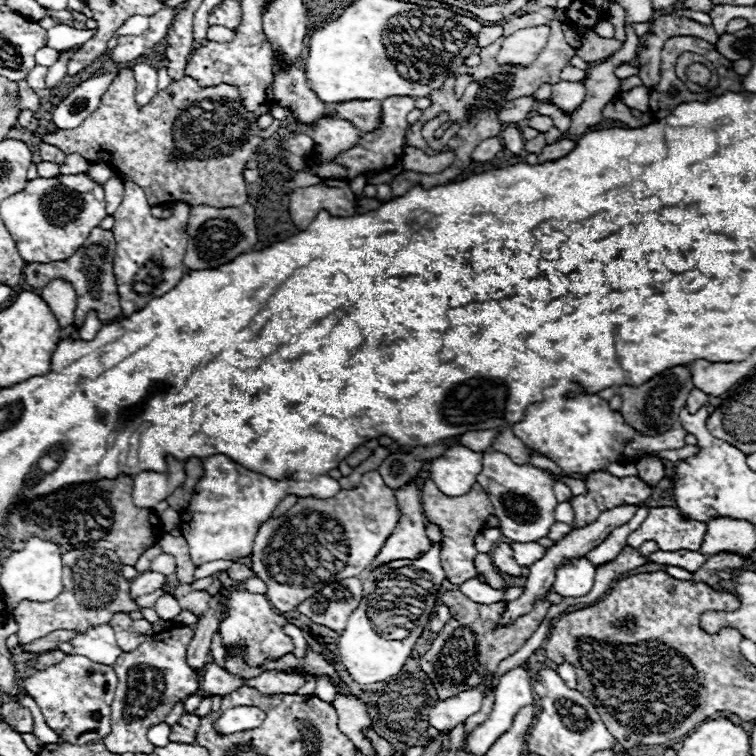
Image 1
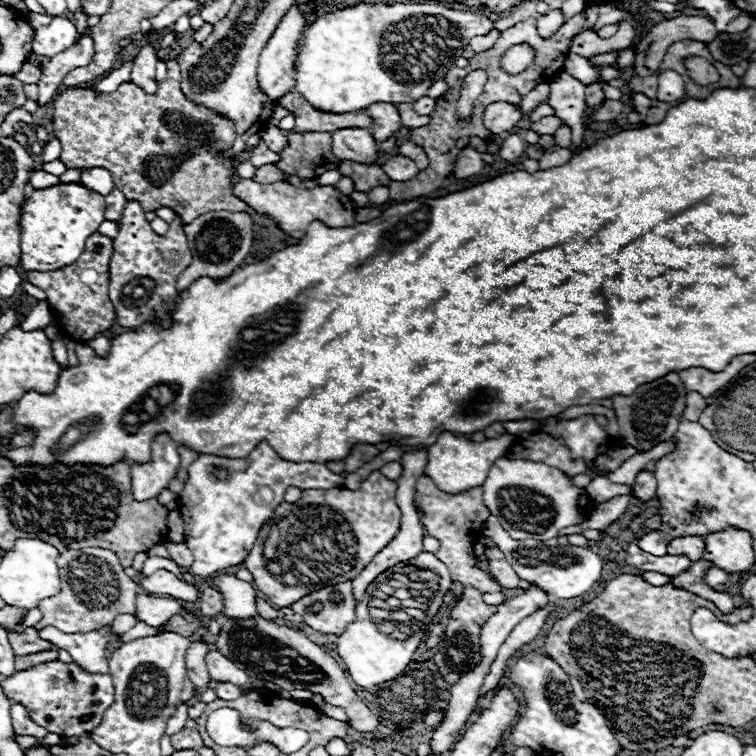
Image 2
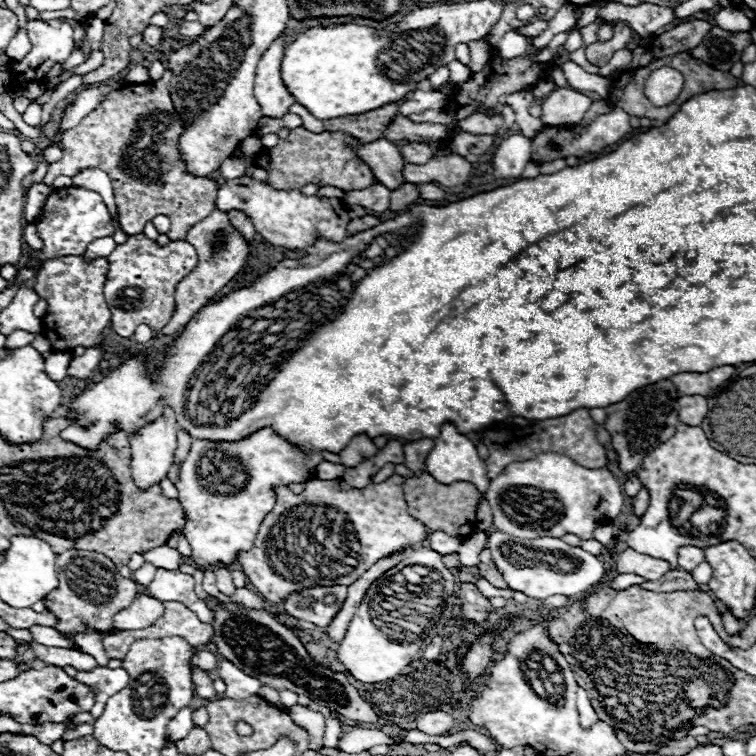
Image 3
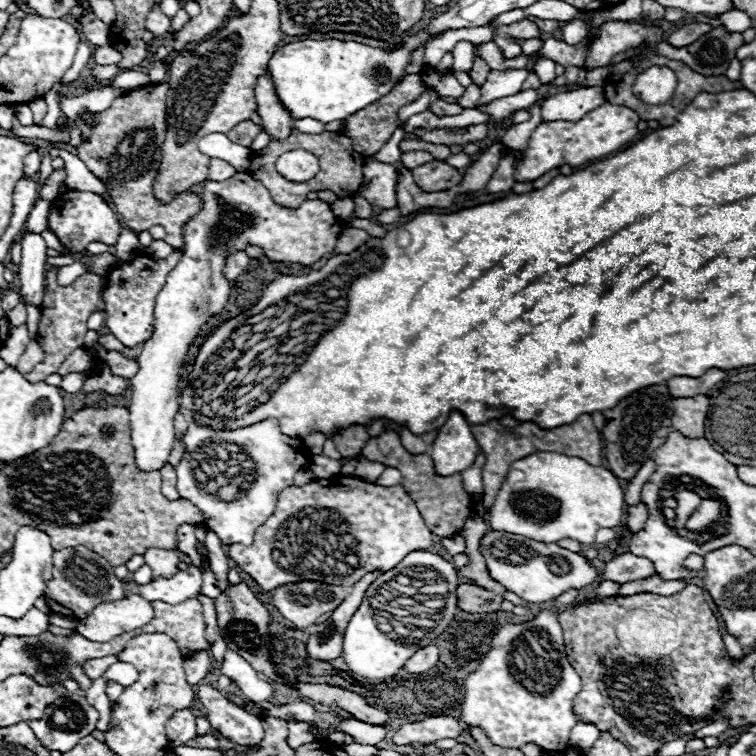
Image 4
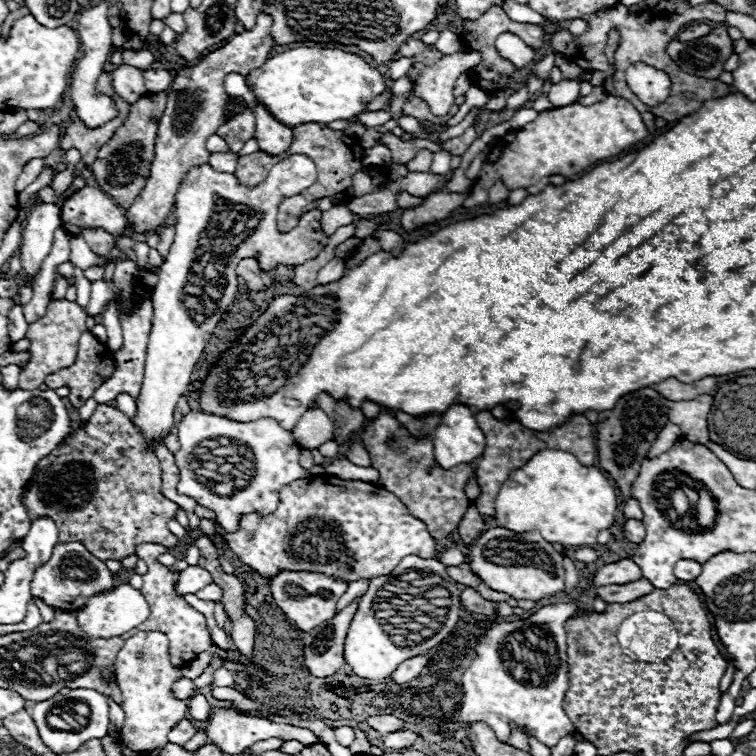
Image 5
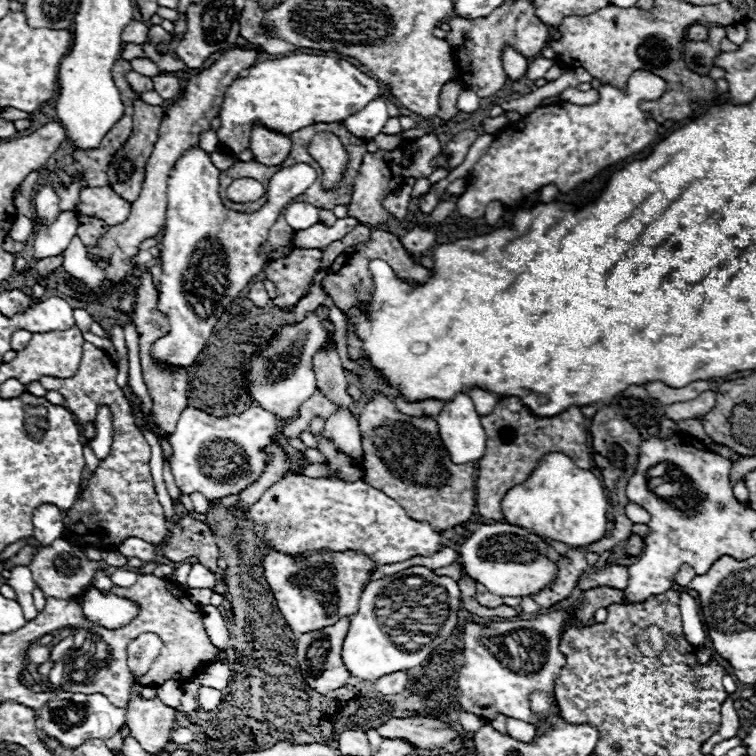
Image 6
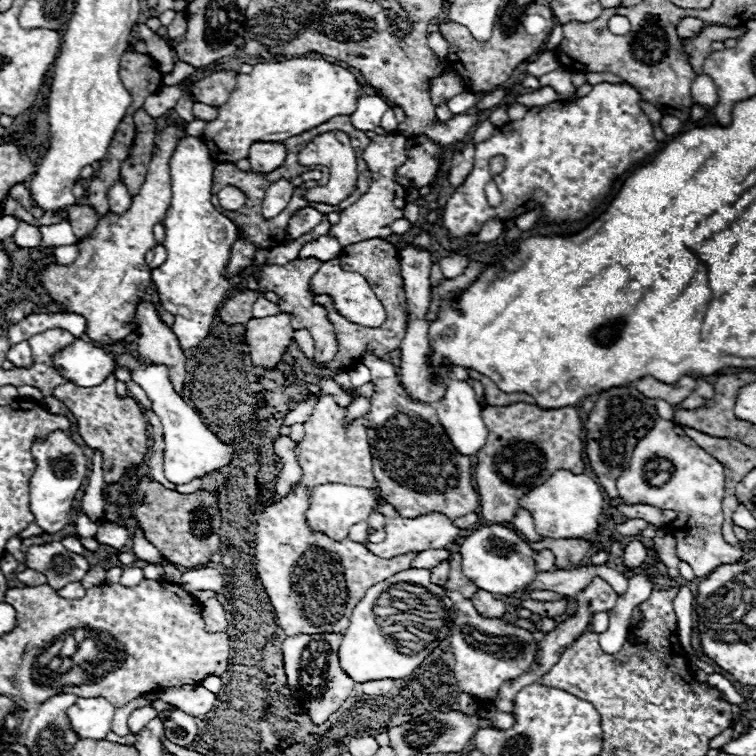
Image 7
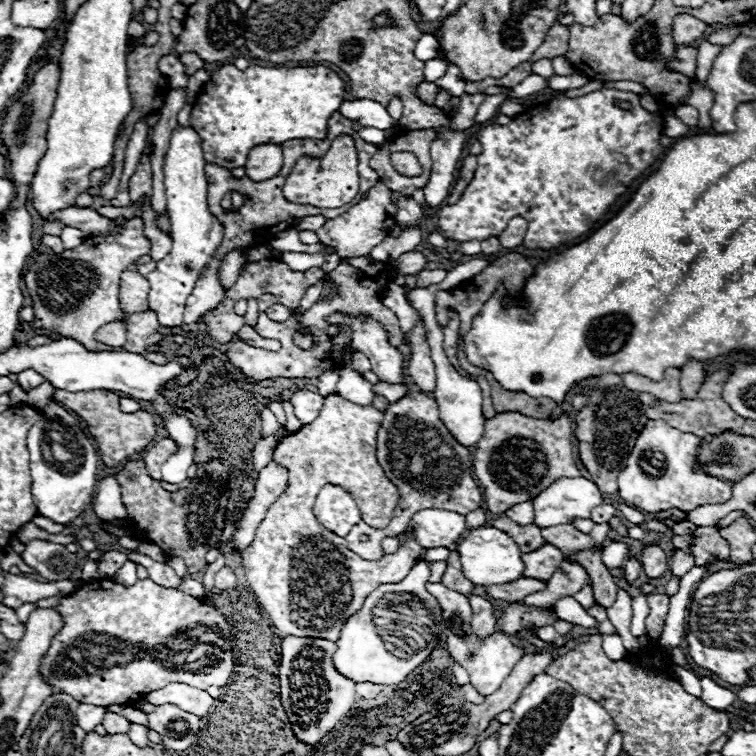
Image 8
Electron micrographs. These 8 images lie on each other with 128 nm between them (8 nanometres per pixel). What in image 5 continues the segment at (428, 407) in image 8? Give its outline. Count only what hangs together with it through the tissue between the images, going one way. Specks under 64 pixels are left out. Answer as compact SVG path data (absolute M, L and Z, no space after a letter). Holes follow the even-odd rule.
M382 412L374 422L366 424L360 436L364 448L368 450L368 454L372 456L372 466L380 472L380 486L394 492L410 510L412 516L424 520L424 524L428 526L430 534L440 540L446 538L448 534L452 534L464 512L470 506L470 500L464 494L464 484L466 480L472 476L472 466L468 464L460 464L454 466L452 470L442 470L436 460L434 460L434 446L428 438L424 440L414 440L408 430L390 414ZM410 458L416 458L418 468L410 470L406 468L406 462Z

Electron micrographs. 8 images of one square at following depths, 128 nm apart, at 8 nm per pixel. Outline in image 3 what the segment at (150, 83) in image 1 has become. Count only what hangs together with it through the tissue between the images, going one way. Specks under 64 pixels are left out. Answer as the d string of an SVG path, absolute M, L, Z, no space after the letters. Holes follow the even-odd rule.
M148 26L148 28L142 32L142 36L144 36L144 44L156 46L156 44L160 42L160 38L162 38L162 28L158 28L158 26ZM132 64L132 66L128 66L126 80L132 82L132 84L148 84L150 82L148 64Z

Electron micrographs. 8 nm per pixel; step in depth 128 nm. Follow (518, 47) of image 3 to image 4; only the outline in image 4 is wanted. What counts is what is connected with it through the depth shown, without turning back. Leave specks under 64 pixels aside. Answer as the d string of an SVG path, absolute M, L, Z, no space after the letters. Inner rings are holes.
M486 42L482 46L478 46L478 54L486 60L486 64L492 70L508 70L508 68L524 68L532 56L516 56L516 58L504 58L502 50L494 44L494 42Z

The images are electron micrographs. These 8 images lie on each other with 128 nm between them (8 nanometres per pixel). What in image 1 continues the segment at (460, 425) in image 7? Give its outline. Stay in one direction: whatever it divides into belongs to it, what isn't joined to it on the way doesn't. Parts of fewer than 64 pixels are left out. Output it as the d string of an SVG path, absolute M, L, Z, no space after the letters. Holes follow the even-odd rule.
M452 446L442 458L430 464L430 480L446 496L462 496L474 484L482 470L482 454L464 446Z

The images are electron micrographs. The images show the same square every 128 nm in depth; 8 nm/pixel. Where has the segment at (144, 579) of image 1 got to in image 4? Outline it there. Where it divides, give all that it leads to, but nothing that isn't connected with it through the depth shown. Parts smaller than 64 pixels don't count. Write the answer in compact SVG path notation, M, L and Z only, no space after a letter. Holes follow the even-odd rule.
M190 566L188 570L178 570L172 578L156 578L150 584L138 586L140 596L146 600L164 600L168 604L178 604L194 598L202 586L202 570Z

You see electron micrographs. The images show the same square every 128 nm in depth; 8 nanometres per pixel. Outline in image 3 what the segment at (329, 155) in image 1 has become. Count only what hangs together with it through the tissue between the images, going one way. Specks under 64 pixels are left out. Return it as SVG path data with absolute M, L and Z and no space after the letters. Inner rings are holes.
M346 136L346 144L352 144L352 148L356 148L356 156L360 156L364 162L368 162L368 168L372 168L374 176L386 188L392 190L392 188L404 184L404 178L402 178L404 158L400 156L398 148L392 142L380 138L374 142L362 144L354 136Z

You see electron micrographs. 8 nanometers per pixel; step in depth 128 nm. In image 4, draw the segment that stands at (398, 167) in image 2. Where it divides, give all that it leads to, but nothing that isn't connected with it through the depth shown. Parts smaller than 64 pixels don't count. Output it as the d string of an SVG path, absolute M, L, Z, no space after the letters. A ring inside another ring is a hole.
M432 160L432 164L424 164L424 166L414 168L412 176L424 192L448 190L448 188L462 182L462 172L442 160Z

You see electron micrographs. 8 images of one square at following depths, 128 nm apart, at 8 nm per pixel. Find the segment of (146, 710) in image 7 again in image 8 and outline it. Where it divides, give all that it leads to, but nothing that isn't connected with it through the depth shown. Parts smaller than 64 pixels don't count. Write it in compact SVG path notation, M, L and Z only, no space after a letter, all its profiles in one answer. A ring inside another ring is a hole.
M120 706L120 714L126 716L134 724L148 724L148 716L142 710L136 710L136 708L130 708L130 706Z

